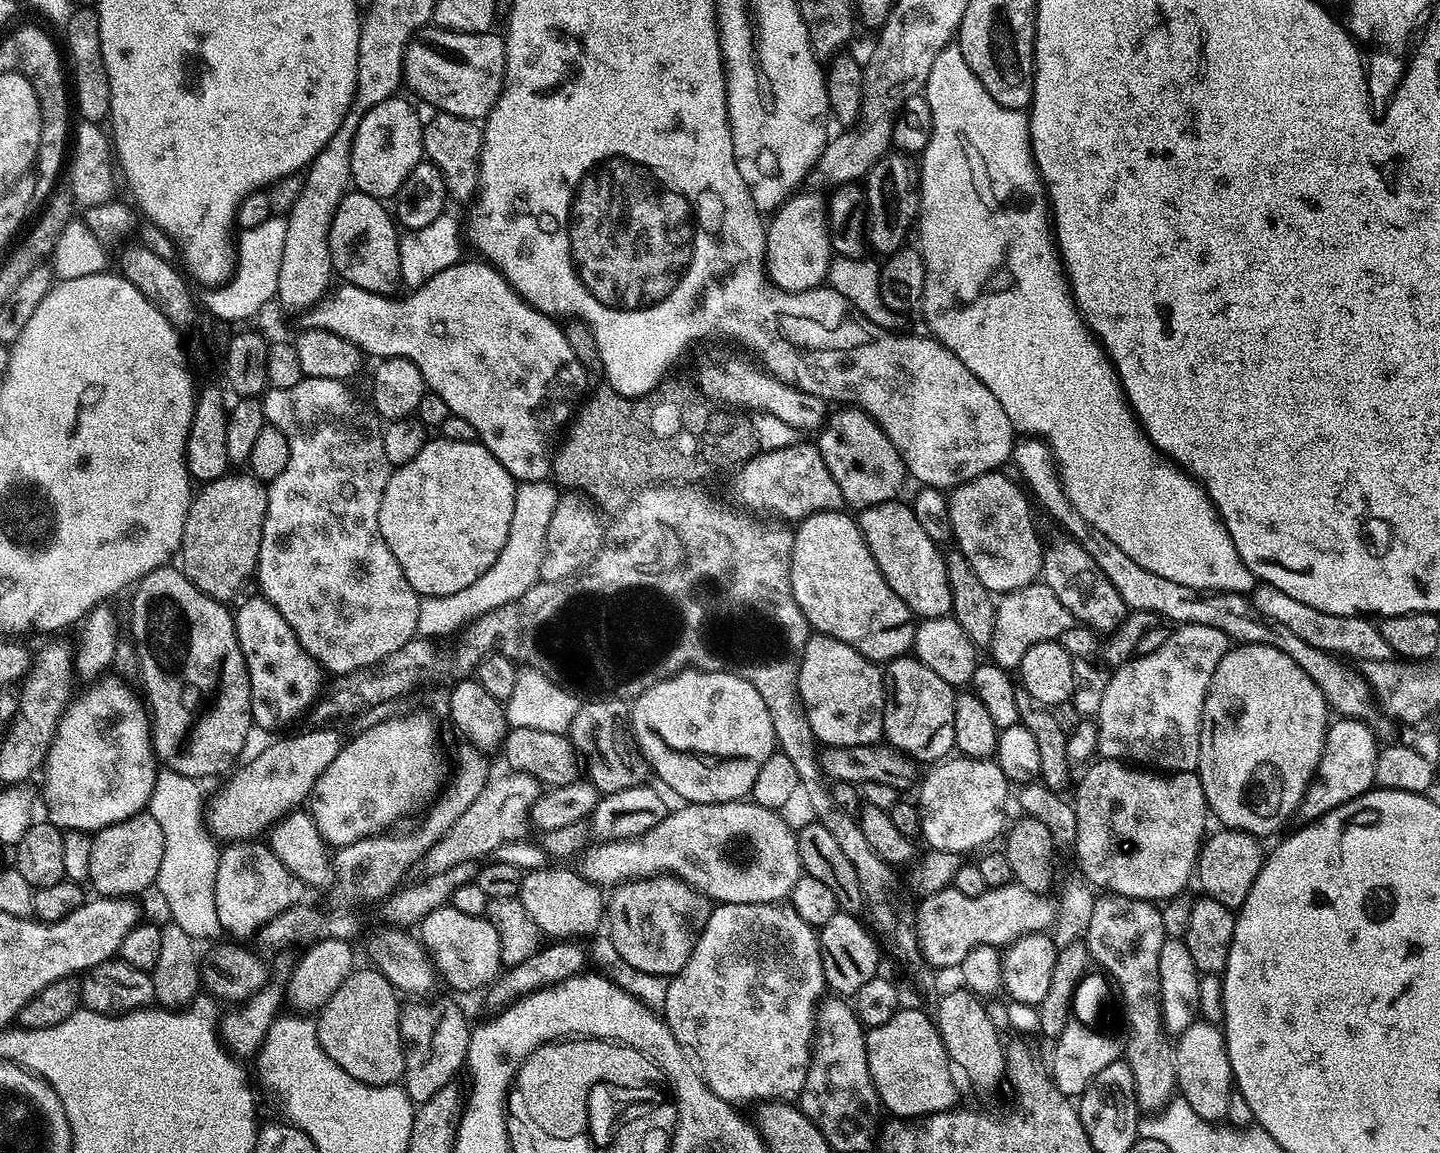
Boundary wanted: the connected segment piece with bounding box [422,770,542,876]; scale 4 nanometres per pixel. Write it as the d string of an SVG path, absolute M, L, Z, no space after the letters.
M504 770L501 776L493 775L486 782L482 794L474 798L470 810L446 830L437 844L430 846L424 856L422 868L427 875L432 876L440 871L450 870L452 866L469 860L483 861L495 853L498 846L510 843L511 840L525 839L530 832L530 813L536 799L542 795L542 785L530 774Z

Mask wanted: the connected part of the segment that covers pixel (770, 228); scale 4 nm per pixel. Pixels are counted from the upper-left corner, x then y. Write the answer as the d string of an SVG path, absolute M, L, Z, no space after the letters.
M797 191L788 197L785 204L771 213L766 224L766 250L764 262L768 270L768 279L787 292L805 292L811 288L821 287L828 279L828 270L833 262L832 239L828 233L828 205L825 197L819 196L819 191Z

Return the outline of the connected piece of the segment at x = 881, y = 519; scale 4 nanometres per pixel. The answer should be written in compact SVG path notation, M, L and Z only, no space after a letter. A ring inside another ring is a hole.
M899 499L887 500L878 506L863 509L858 516L860 532L890 590L906 602L913 617L947 616L952 610L952 595L944 565L945 553L922 530L913 509L907 503L900 503Z

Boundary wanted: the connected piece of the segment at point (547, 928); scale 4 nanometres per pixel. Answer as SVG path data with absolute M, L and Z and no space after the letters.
M541 866L525 871L520 877L520 894L518 899L522 906L526 908L526 914L534 918L534 922L540 927L541 933L545 937L555 938L560 942L572 942L576 936L591 937L593 934L601 931L602 925L606 920L606 896L601 885L592 884L585 876L580 875L579 871L568 869L568 866L552 866L548 868Z

